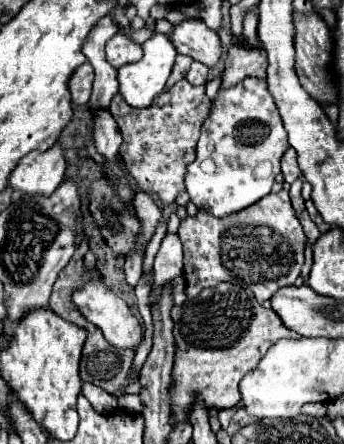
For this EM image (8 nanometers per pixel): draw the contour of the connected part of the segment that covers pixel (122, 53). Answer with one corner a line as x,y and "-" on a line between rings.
118,33
106,43
106,59
114,69
118,69
122,65
140,61
142,59
142,47
136,45
134,41
130,41
124,33

